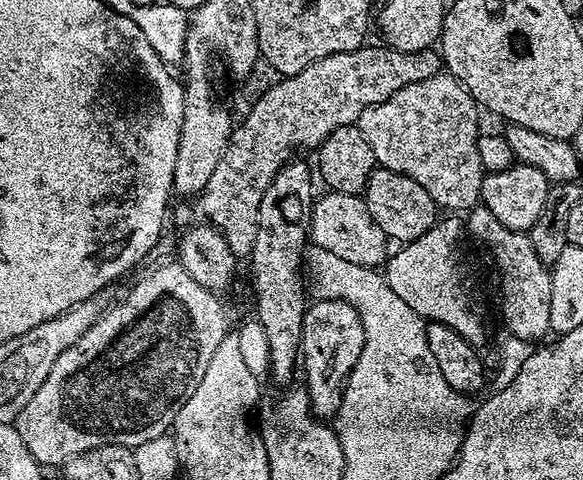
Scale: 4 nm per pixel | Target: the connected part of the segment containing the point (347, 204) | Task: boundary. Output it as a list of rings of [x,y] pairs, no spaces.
[[[334,192],[324,195],[324,198],[316,197],[311,207],[310,241],[316,242],[322,252],[333,252],[335,259],[347,266],[382,267],[389,257],[389,239],[385,232],[381,232],[377,220],[369,216],[369,208],[363,203],[362,197]]]

